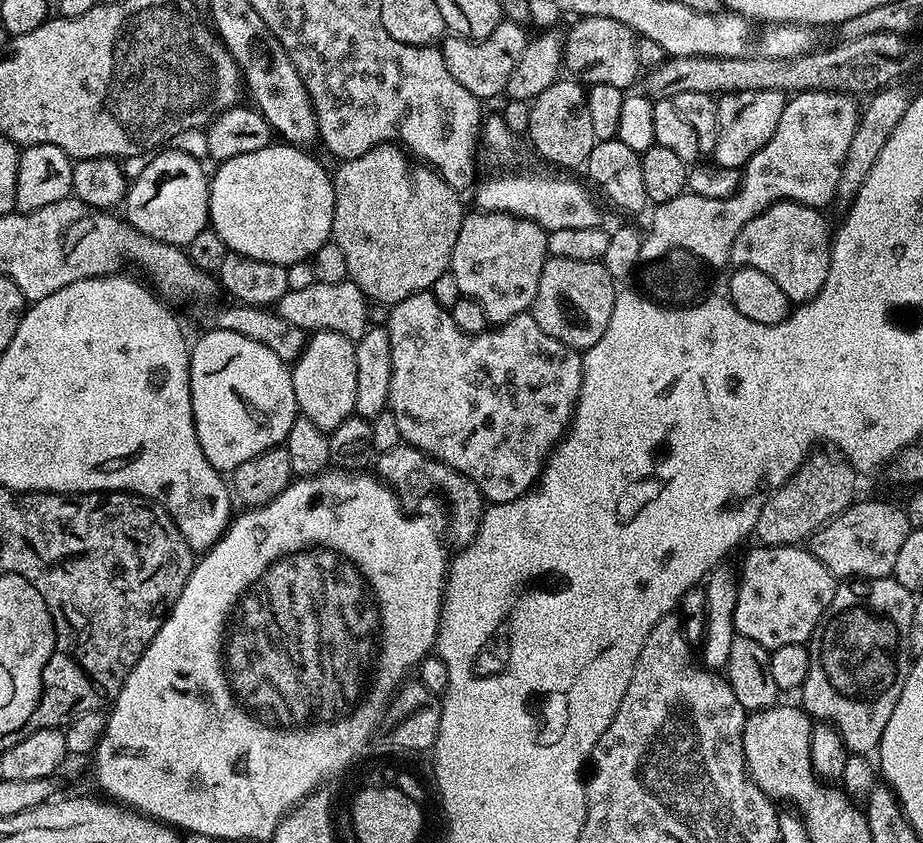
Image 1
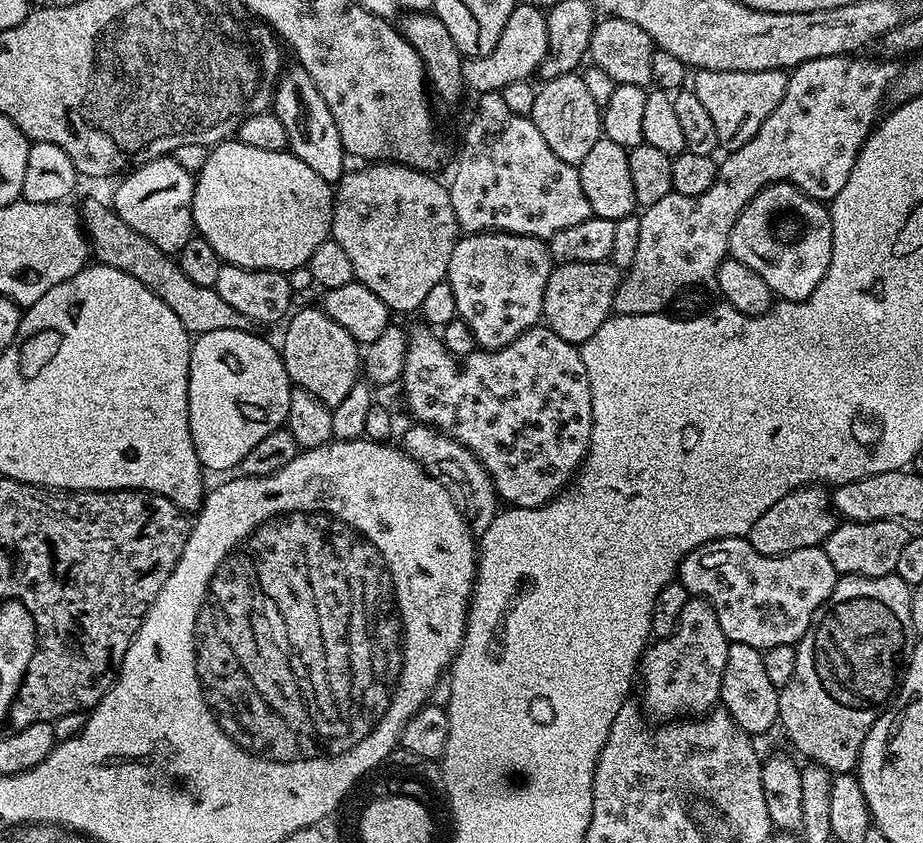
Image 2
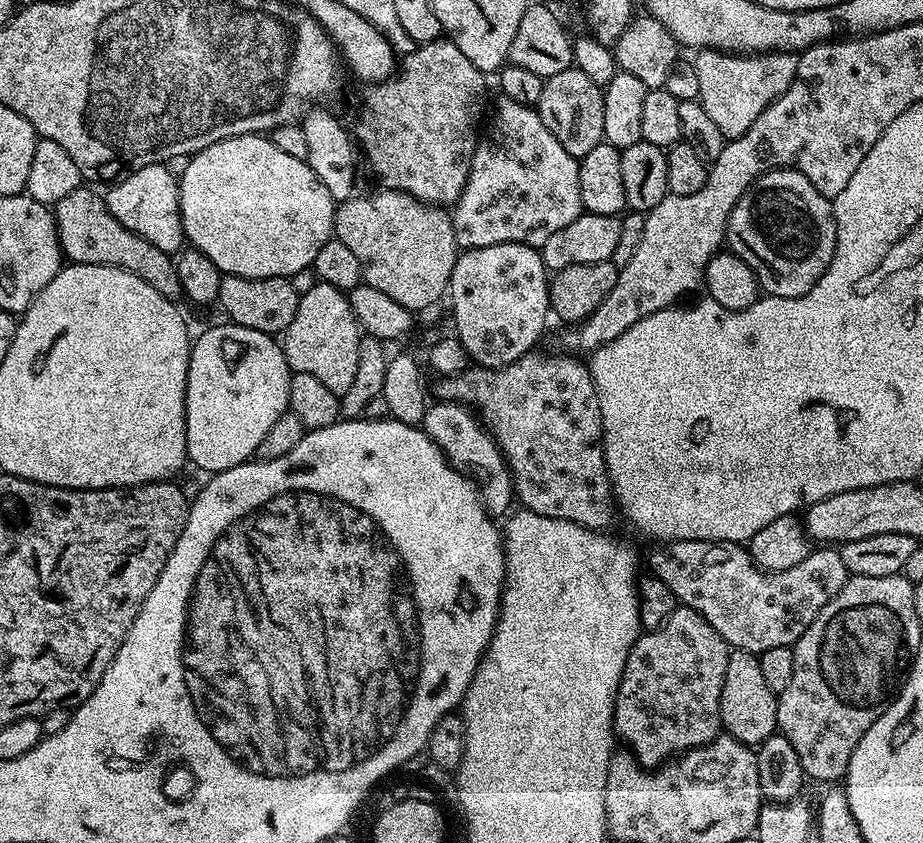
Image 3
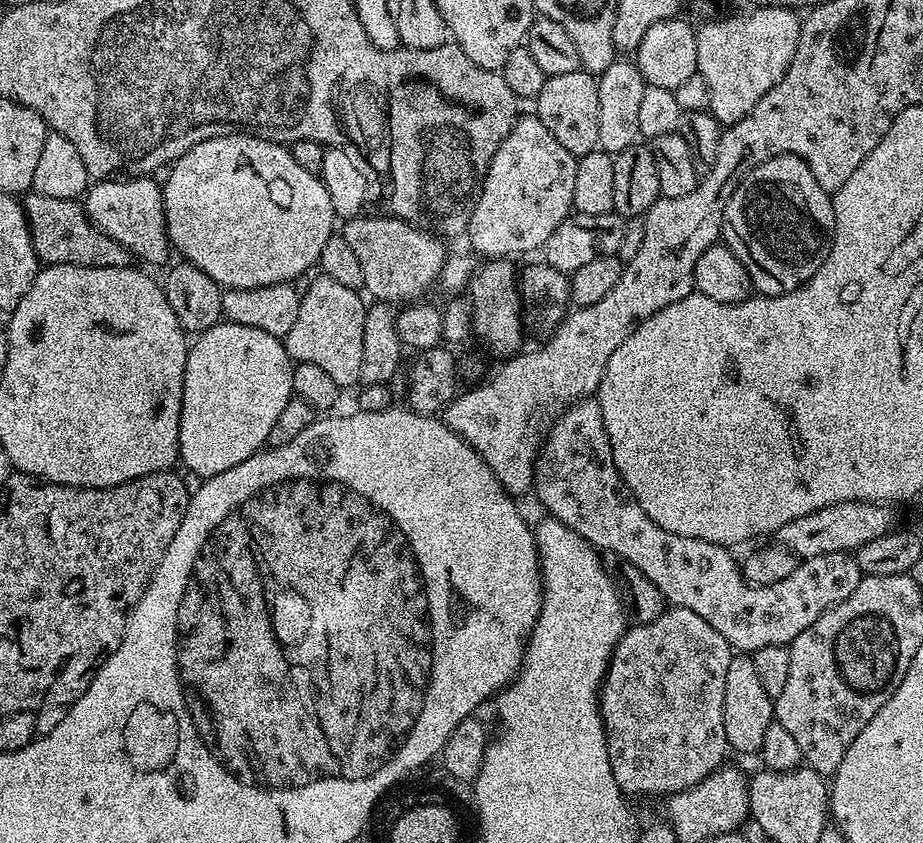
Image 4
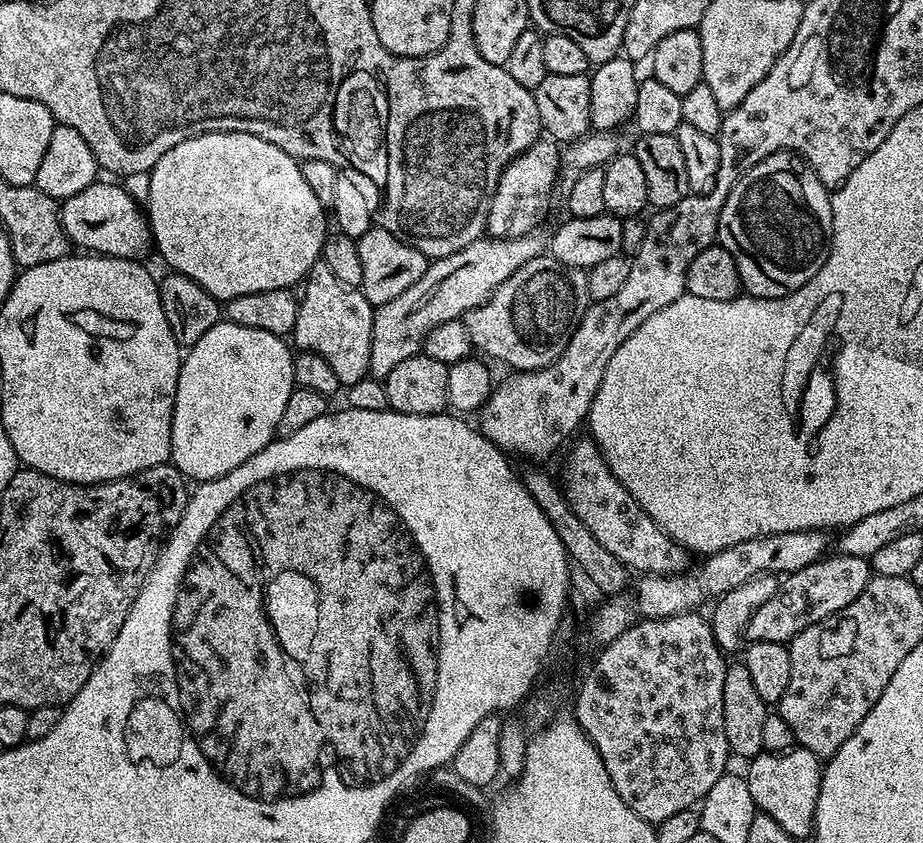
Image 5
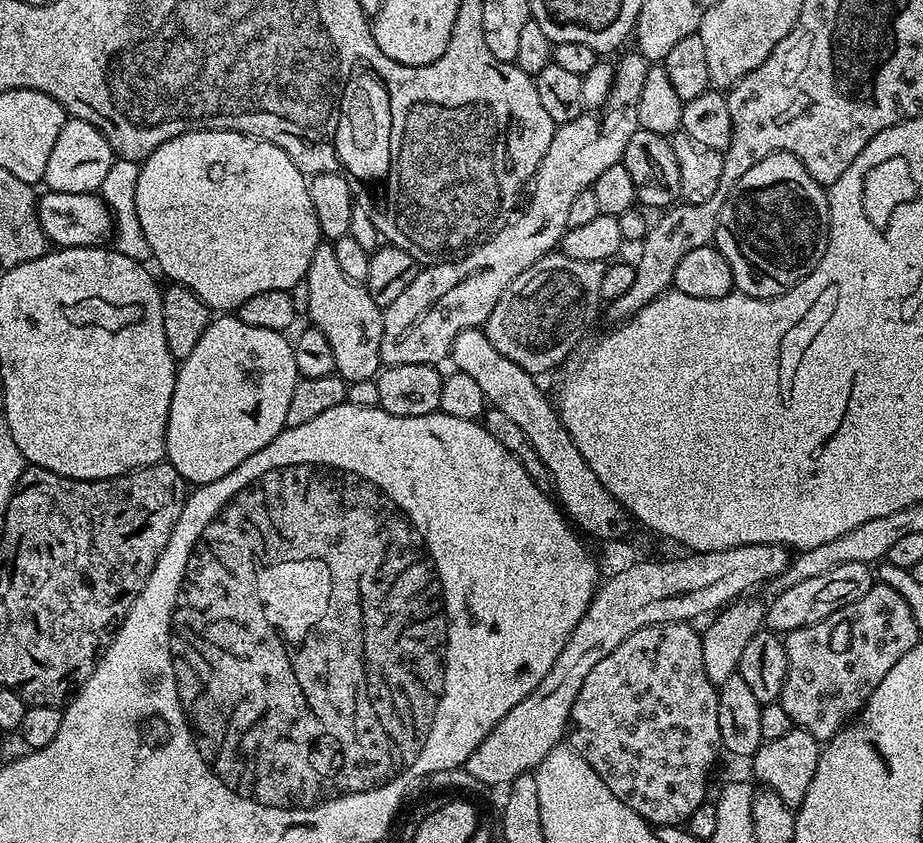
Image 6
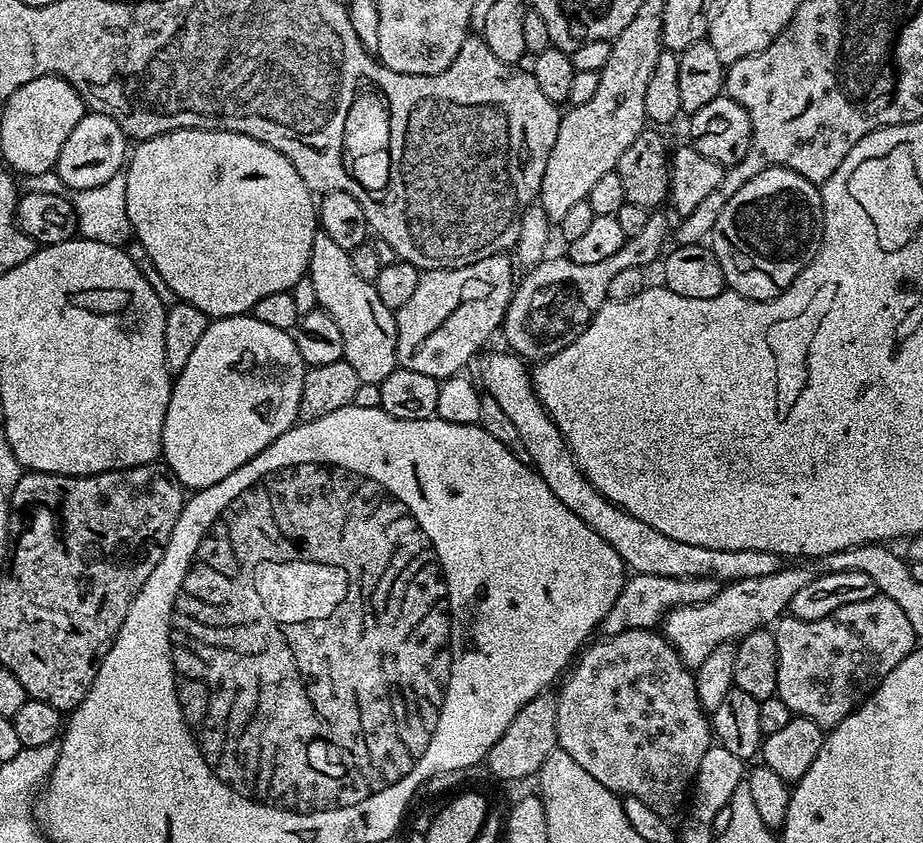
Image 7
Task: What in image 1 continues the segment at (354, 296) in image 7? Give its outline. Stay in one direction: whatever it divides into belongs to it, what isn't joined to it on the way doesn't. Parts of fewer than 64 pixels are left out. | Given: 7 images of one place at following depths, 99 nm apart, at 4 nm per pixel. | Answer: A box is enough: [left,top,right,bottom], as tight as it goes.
[291,332,358,434]

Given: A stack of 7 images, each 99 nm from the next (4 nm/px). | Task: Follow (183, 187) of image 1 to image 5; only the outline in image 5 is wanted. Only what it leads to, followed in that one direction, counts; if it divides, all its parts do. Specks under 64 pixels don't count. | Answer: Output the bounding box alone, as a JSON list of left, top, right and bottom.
[60,182,152,261]

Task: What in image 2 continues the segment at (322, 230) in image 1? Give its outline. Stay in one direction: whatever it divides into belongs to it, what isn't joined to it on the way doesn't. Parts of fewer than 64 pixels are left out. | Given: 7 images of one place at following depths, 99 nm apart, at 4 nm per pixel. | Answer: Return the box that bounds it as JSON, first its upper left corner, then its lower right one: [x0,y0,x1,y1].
[192,138,333,274]

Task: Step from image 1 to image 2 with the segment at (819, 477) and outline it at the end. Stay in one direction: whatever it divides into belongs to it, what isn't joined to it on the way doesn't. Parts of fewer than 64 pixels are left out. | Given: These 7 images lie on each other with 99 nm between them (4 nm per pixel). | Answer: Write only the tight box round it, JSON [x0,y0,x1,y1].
[746,486,838,556]

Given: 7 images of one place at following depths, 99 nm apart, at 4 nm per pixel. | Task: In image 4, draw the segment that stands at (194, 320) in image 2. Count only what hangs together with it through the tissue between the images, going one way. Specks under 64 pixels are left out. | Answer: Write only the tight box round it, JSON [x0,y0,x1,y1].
[23,191,134,268]

